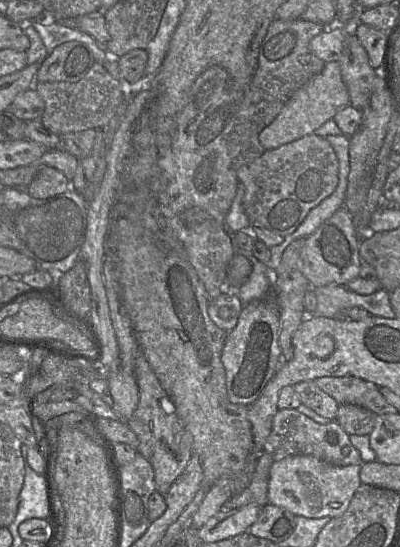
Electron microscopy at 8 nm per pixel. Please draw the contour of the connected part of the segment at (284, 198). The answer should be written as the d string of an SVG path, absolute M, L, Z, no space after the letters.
M314 134L304 136L265 153L237 170L245 187L243 208L251 223L283 238L292 234L308 213L330 196L338 185L339 163L325 139Z

